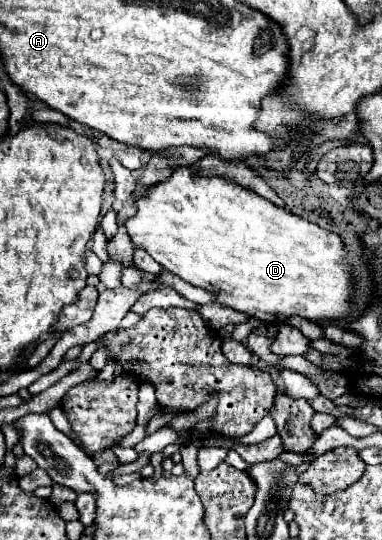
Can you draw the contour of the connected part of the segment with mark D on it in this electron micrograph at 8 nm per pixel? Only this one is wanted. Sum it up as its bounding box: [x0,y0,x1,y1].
[125,166,353,320]

